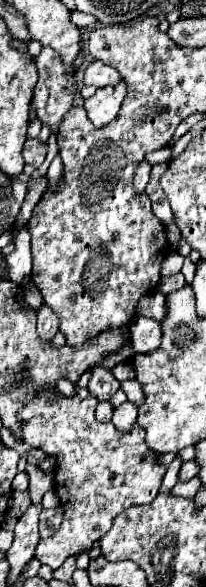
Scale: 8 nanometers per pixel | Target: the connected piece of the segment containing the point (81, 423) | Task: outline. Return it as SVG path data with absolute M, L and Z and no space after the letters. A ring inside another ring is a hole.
M58 391L52 393L50 397L42 397L38 401L32 401L26 405L18 415L22 419L22 439L32 445L42 449L46 455L56 455L56 483L57 494L60 503L64 508L64 521L60 529L48 537L40 539L36 547L36 559L52 569L58 569L66 557L78 555L84 551L90 551L98 541L104 537L104 533L110 531L116 515L126 511L132 505L144 505L150 503L160 489L162 477L166 473L166 467L154 463L152 451L148 451L144 443L144 429L134 425L130 431L116 431L112 423L96 423L94 419L94 409L96 409L96 399L88 395L86 399L66 399Z

